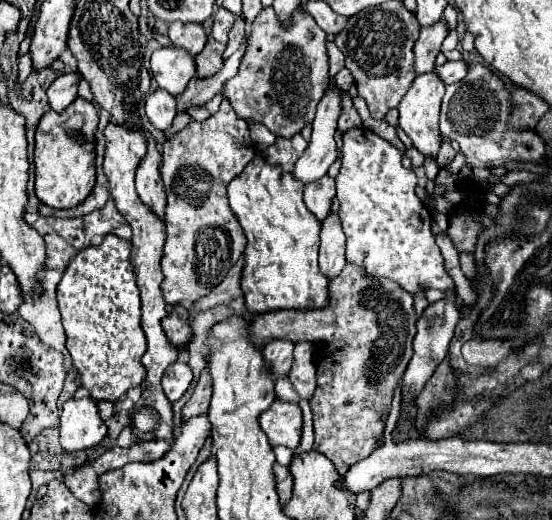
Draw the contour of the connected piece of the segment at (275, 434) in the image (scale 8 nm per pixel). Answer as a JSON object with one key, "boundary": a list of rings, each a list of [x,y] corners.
{"boundary":[[[275,397],[271,407],[259,415],[259,425],[273,447],[285,445],[289,449],[297,449],[303,427],[301,407]]]}

